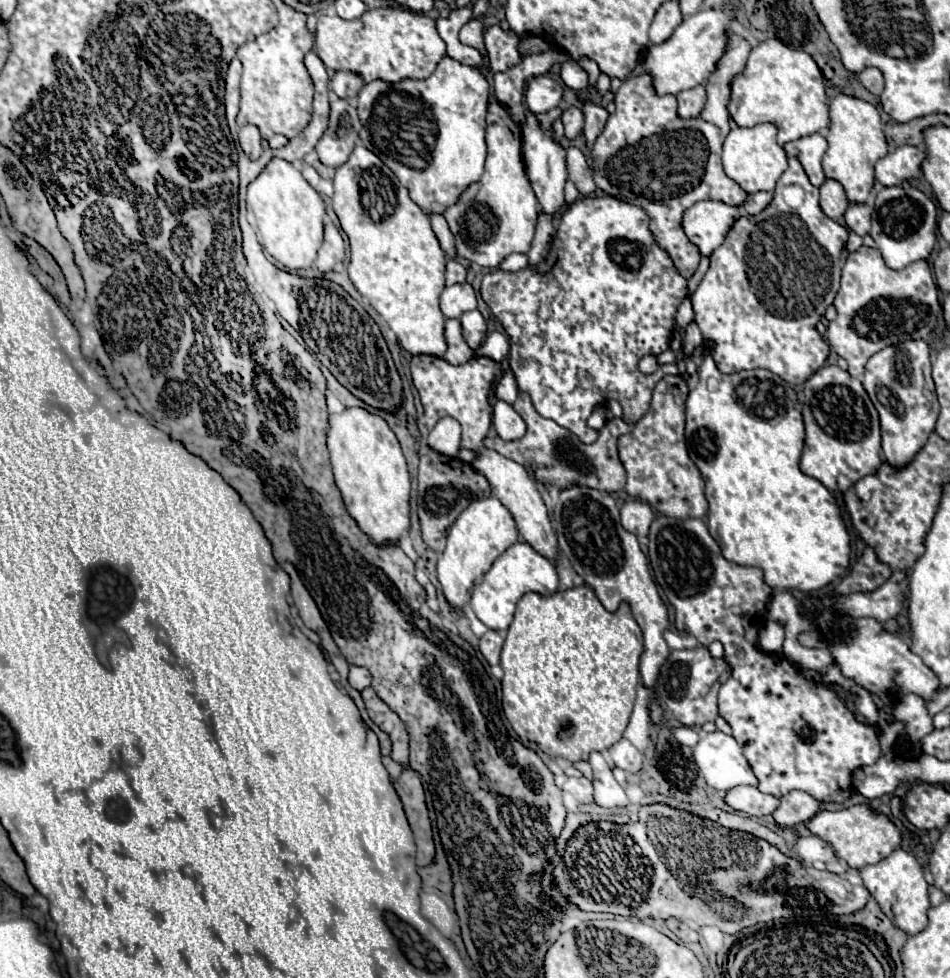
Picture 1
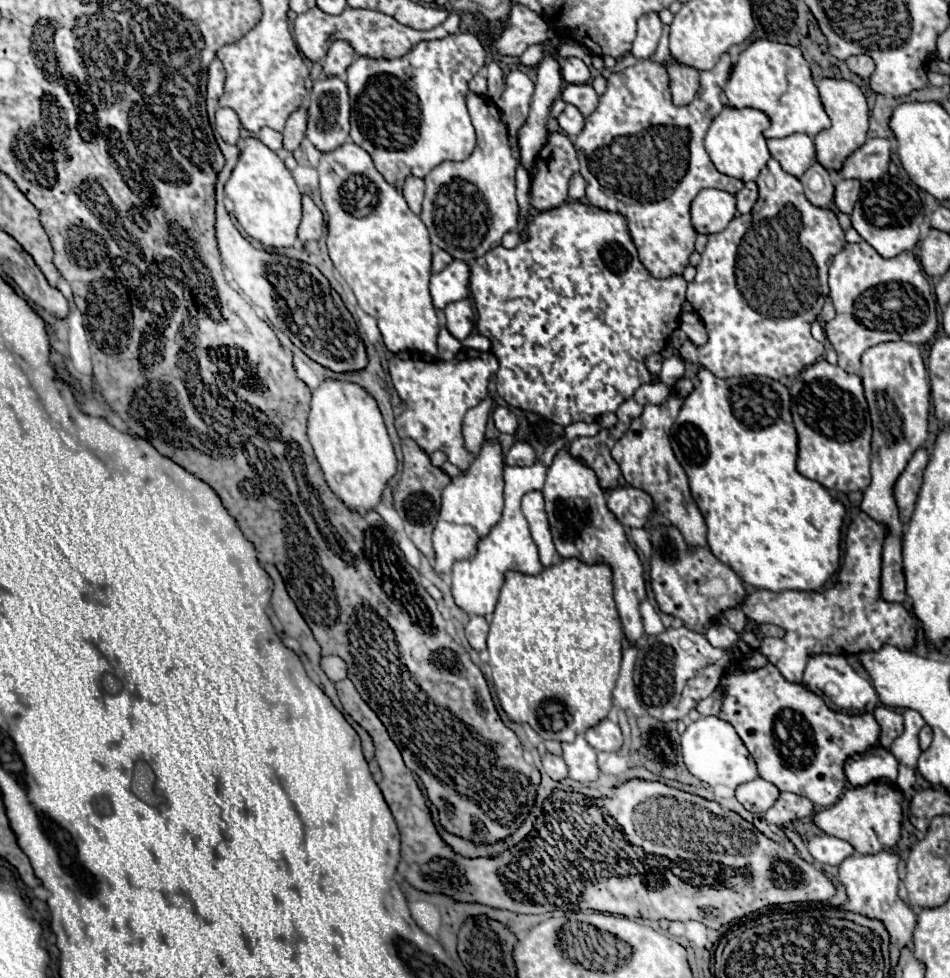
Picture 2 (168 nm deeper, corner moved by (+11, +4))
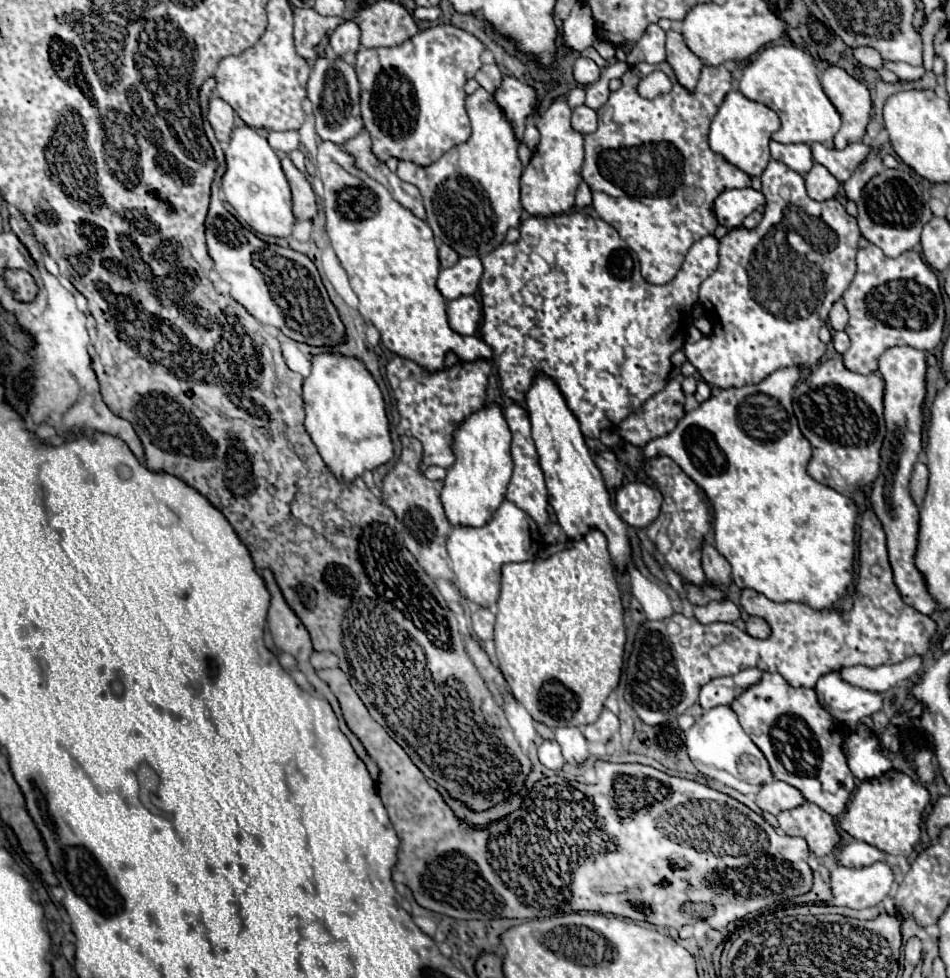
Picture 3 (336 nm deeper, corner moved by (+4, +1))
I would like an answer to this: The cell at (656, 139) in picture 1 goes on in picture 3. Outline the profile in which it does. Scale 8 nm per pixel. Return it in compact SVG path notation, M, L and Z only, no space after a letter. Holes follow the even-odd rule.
M637 63L621 77L621 83L623 85L613 91L609 95L609 101L597 111L597 131L585 135L585 163L581 175L583 181L591 187L593 209L597 211L597 215L605 223L615 227L617 233L627 241L627 245L637 253L641 275L653 285L665 285L681 269L689 247L695 241L711 235L719 225L713 215L713 199L725 189L743 189L751 185L751 177L715 155L707 141L711 119L715 117L719 103L723 103L723 99L727 97L727 91L733 89L733 77L731 71L723 65L705 65L697 83L697 91L693 95L677 83L669 63ZM653 71L663 71L671 79L673 89L665 95L657 95L655 99L643 99L637 91L637 85Z

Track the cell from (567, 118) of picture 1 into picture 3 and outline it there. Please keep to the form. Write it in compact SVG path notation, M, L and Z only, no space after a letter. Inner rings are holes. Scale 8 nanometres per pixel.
M585 105L575 107L573 115L571 115L571 125L575 131L579 131L583 135L593 133L597 129L597 113Z

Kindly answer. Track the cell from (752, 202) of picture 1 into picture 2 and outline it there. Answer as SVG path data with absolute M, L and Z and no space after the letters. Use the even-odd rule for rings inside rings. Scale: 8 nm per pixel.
M746 182L744 188L736 194L736 200L738 200L738 204L736 204L736 206L738 206L738 212L740 212L740 214L748 214L748 212L752 210L756 198L758 198L758 186L756 186L754 182Z

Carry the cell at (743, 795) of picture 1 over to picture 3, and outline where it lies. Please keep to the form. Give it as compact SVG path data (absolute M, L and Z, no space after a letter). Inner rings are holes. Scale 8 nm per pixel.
M771 781L767 785L763 785L759 789L759 793L755 795L755 803L759 805L761 811L767 811L771 815L777 815L785 809L793 809L797 805L801 805L805 801L805 797L791 787L789 783L783 781Z

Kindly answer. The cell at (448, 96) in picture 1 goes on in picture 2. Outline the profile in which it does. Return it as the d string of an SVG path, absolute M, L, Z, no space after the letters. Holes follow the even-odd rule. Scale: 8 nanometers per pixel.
M456 32L456 34L448 34L446 38L440 38L440 40L422 40L408 54L404 54L402 58L388 60L388 58L358 56L348 66L348 70L346 70L346 84L348 84L348 92L352 96L352 120L350 120L352 130L350 130L350 138L354 140L354 144L358 144L360 148L364 148L370 154L376 170L386 178L388 184L392 184L392 186L396 186L400 190L406 176L424 178L436 164L440 164L444 160L464 160L464 156L468 156L468 152L472 152L472 148L476 146L476 132L472 128L468 110L464 108L464 96L468 94L468 82L484 68L484 60L486 60L486 50L484 50L482 42L474 34L470 34L470 32Z

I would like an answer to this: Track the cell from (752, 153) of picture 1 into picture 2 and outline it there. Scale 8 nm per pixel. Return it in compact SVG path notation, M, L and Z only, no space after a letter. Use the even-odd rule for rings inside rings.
M724 106L722 112L712 120L704 138L706 152L710 154L710 160L714 162L716 170L720 170L726 176L740 178L744 182L756 180L760 170L770 158L770 152L766 148L766 138L762 136L762 132L768 126L770 126L770 118L762 110Z

